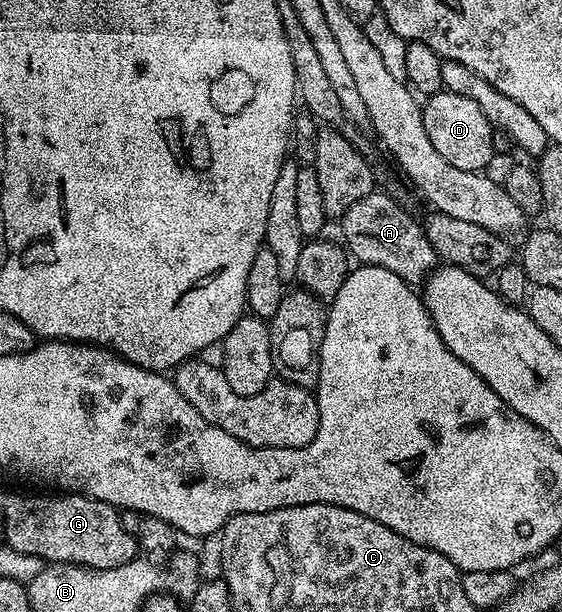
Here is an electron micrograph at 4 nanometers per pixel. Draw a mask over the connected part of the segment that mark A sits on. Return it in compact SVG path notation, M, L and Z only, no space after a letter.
M375 190L360 198L360 202L348 206L340 224L346 235L345 247L355 261L358 259L359 265L371 264L392 270L392 274L399 276L405 284L418 286L434 271L439 258L432 250L432 242L428 242L423 225L419 221L417 224L406 211L385 191Z

